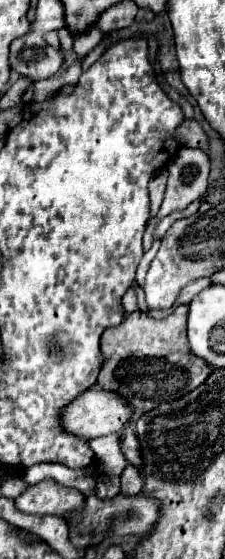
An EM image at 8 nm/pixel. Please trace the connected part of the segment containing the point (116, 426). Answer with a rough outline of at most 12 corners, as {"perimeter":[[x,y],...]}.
{"perimeter":[[88,388],[60,416],[84,440],[120,432],[132,416],[118,396]]}

